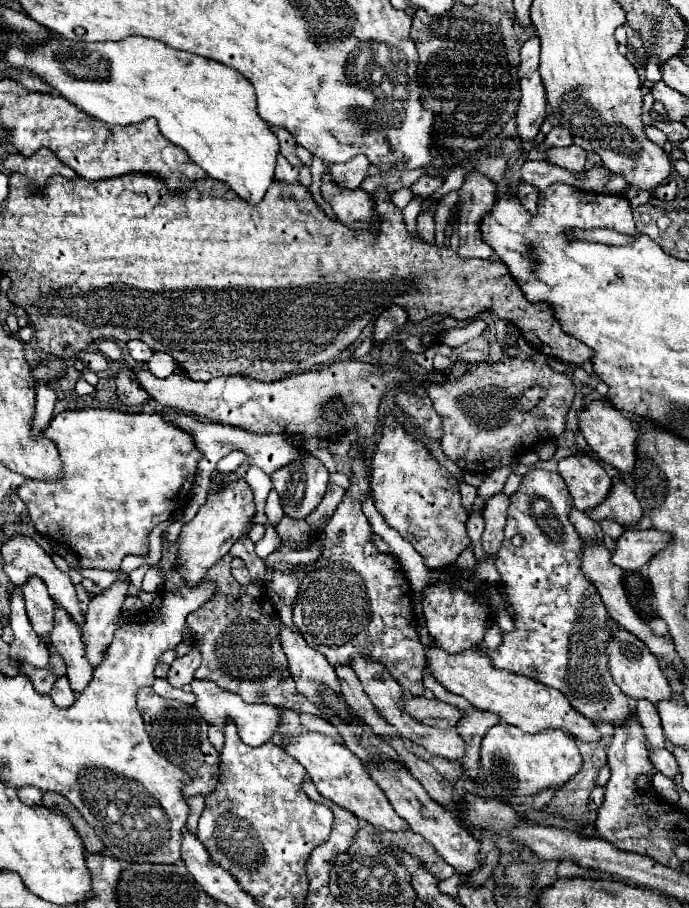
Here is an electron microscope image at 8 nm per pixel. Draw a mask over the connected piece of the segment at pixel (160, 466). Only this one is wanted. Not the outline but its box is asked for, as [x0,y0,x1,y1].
[18,408,200,570]

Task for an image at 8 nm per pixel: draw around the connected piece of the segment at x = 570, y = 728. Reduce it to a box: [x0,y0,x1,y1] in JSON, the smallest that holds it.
[428,642,602,742]

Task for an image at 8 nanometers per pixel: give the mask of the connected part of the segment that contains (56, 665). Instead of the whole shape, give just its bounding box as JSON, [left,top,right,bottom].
[18,652,66,694]

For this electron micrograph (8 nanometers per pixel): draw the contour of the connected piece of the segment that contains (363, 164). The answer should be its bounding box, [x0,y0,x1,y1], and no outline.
[328,156,370,190]

